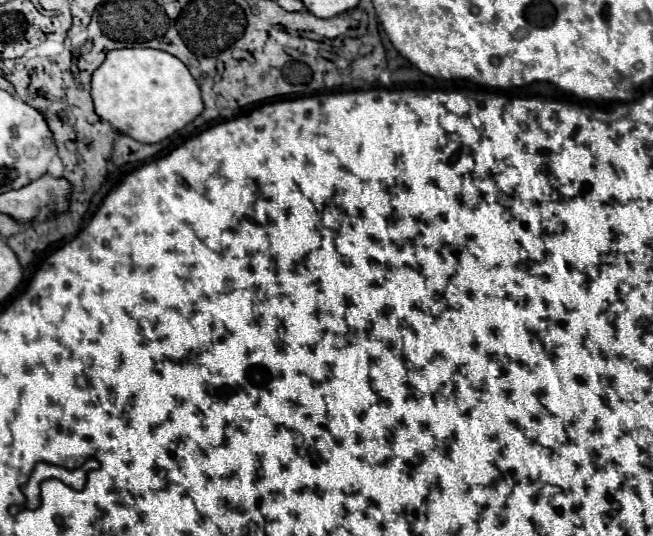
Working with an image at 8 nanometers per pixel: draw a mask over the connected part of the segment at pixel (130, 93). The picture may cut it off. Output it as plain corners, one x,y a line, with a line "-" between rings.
148,47
108,51
104,63
92,75
92,99
102,119
140,143
158,143
170,137
204,109
200,87
188,67
178,57

